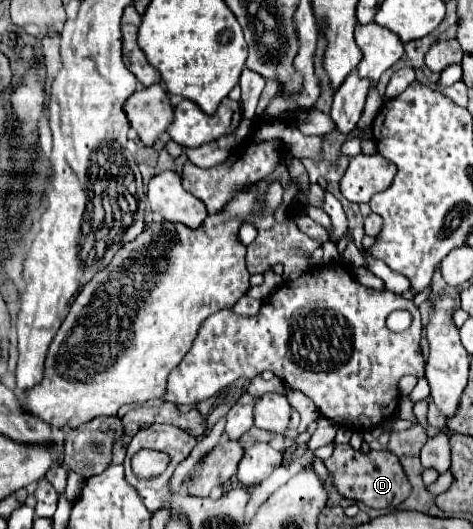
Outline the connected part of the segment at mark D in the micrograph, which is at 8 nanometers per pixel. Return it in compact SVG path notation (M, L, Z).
M349 444L345 446L335 446L331 458L323 460L327 470L331 472L333 486L337 492L355 502L363 502L369 508L389 508L401 504L409 494L411 494L411 484L397 460L391 452L375 452L371 450L369 454L361 454L359 450L353 450Z

